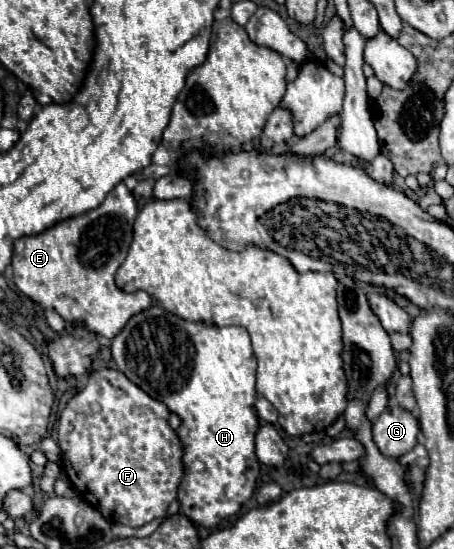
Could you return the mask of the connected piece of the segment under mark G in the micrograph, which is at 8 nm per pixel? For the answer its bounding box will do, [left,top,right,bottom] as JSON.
[373,405,417,457]

